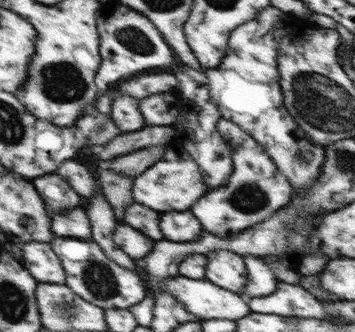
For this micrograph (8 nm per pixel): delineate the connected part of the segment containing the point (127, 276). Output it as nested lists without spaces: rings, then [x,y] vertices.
[[[53,237],[50,243],[64,269],[68,288],[105,312],[109,309],[131,308],[133,304],[138,304],[144,297],[149,296],[141,272],[121,268],[92,239]]]

